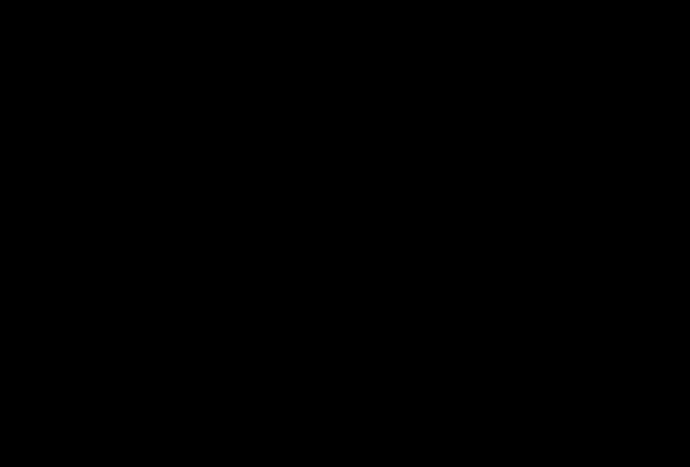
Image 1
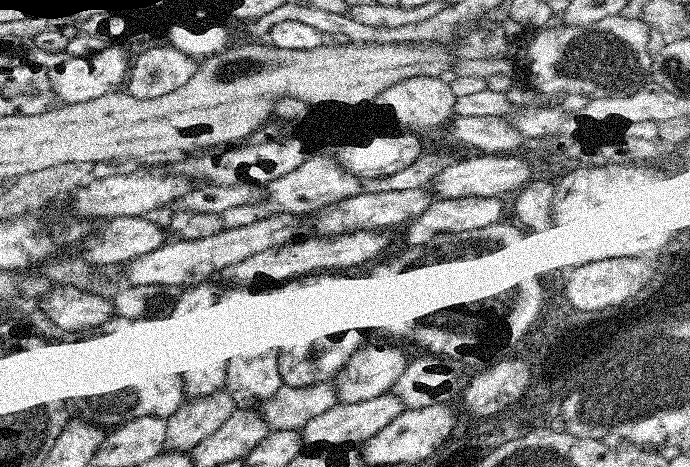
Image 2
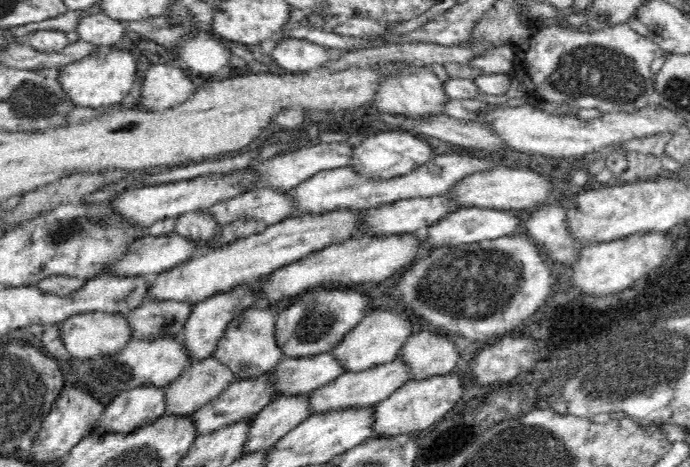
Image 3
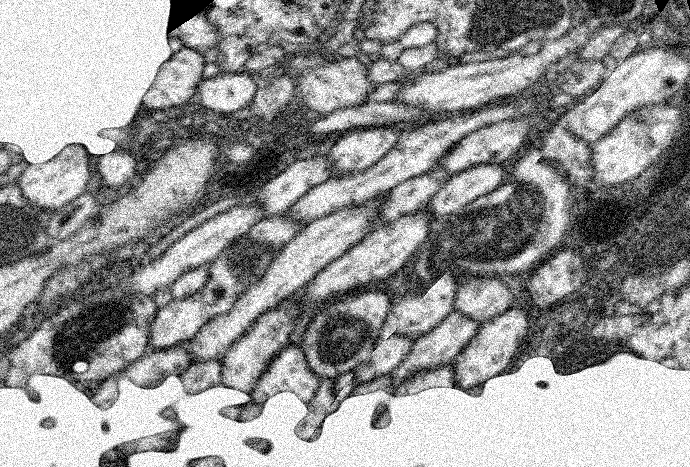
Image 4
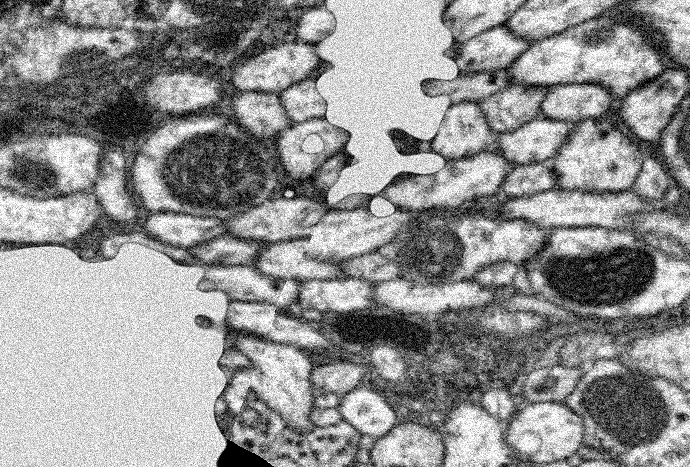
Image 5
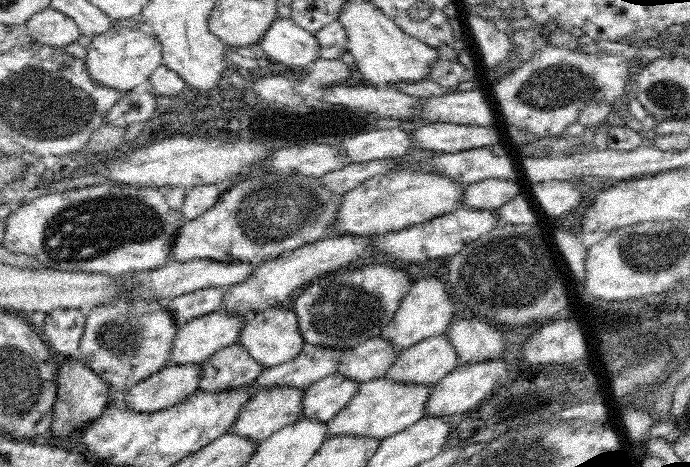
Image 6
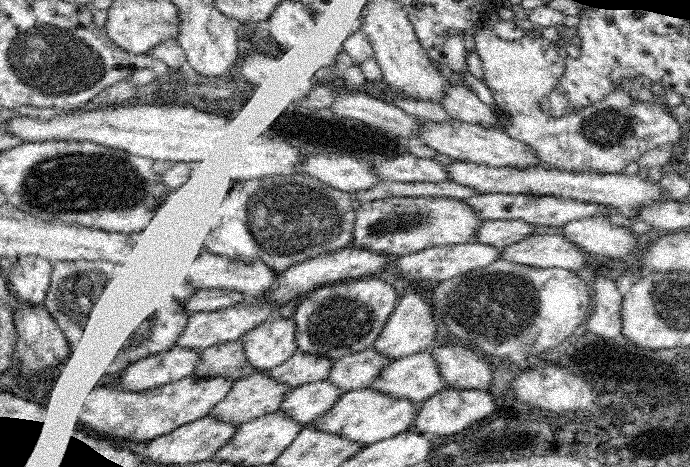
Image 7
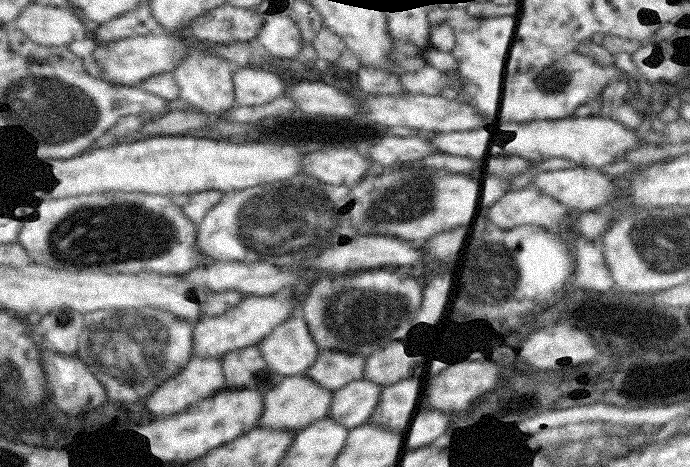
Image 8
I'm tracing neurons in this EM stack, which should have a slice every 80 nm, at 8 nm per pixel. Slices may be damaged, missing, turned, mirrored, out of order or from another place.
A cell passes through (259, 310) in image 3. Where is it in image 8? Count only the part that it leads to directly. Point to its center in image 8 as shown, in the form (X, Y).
(290, 351)

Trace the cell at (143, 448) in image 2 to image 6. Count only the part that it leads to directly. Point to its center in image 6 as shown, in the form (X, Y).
(173, 385)

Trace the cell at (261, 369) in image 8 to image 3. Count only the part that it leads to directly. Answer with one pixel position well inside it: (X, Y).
(204, 379)

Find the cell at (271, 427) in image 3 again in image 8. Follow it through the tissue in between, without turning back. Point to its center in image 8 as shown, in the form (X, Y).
(353, 406)

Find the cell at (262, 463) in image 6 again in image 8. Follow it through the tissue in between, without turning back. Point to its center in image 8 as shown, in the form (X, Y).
(317, 447)

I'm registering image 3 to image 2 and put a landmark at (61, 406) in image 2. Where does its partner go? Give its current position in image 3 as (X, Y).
(54, 381)

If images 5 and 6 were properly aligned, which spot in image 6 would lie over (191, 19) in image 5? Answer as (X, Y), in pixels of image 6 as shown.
(551, 419)

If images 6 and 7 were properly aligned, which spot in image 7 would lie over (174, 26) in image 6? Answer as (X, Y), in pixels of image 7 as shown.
(188, 0)

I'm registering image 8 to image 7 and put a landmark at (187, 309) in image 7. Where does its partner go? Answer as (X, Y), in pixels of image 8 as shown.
(183, 321)

